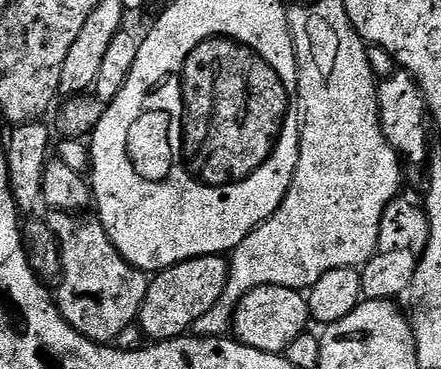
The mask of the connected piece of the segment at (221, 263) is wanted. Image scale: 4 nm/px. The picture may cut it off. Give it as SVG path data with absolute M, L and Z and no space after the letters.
M224 256L196 257L190 261L184 261L178 265L173 265L170 269L160 270L150 282L147 299L141 308L139 318L139 329L142 334L149 336L150 342L173 341L177 337L186 336L187 331L192 330L193 324L207 311L211 311L215 306L222 304L229 287L230 262Z

